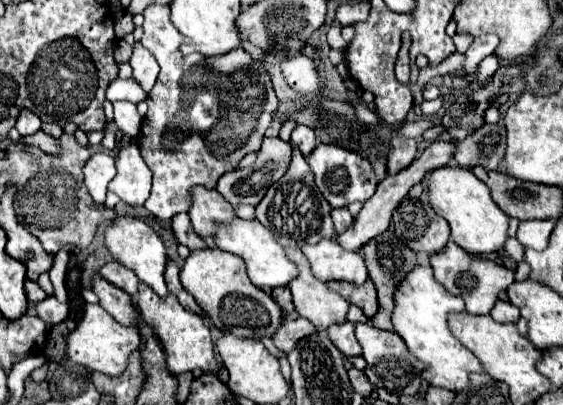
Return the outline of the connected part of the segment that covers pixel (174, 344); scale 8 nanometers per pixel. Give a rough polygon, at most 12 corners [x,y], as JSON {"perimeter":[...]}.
{"perimeter":[[138,286],[172,374],[218,370],[204,318]]}

